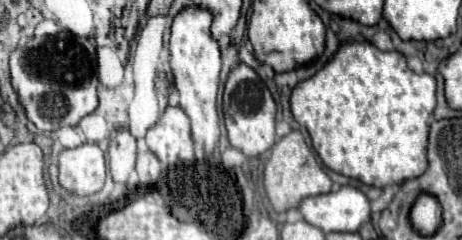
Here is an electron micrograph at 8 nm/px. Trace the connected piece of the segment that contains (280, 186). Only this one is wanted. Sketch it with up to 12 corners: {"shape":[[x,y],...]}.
{"shape":[[301,131],[273,145],[263,183],[277,213],[333,185]]}

